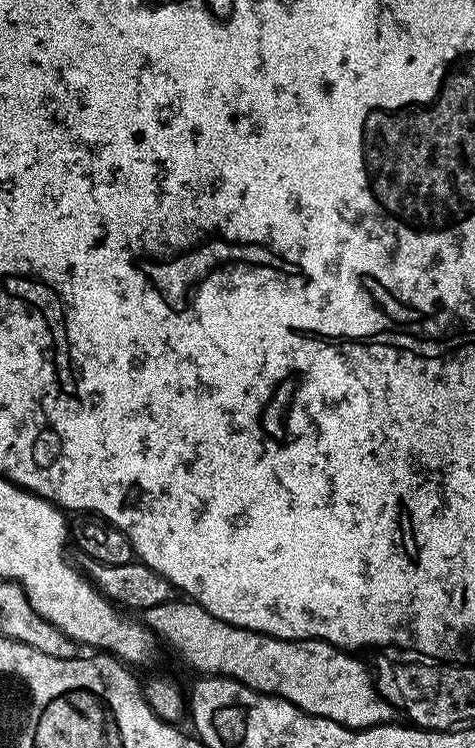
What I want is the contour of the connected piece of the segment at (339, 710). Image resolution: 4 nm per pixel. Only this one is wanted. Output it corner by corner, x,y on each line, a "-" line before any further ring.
173,598
162,606
150,606
150,610
143,612
142,620
153,636
163,643
165,640
190,667
197,668
205,677
227,676
230,680
245,684
247,688
253,688
255,692
280,696
306,714
330,718
347,728
359,730
393,723
392,704
383,700
379,690
372,685
372,676
368,673
367,666
362,661
355,660
352,657
355,655
349,654
343,648
336,648
325,640
279,640
273,636
264,636
261,632
251,632
222,622
202,606
184,598

